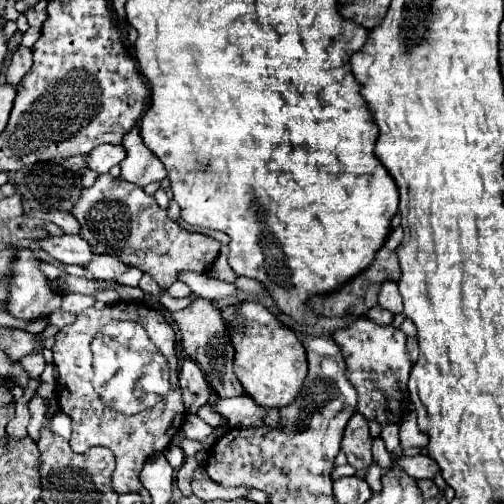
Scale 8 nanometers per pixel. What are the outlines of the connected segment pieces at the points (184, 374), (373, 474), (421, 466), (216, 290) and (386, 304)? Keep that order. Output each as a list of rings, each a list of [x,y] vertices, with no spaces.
[[[184,358],[182,368],[180,368],[180,388],[182,388],[182,398],[184,406],[188,412],[196,414],[196,410],[210,400],[212,388],[208,386],[208,380],[204,380],[204,374],[192,358]]]
[[[372,462],[368,468],[366,468],[366,482],[372,490],[378,490],[380,488],[380,476],[382,476],[382,468],[378,462]]]
[[[418,454],[414,458],[408,458],[408,456],[402,458],[400,456],[398,462],[416,480],[420,480],[420,478],[434,478],[434,476],[440,474],[440,468],[436,466],[436,462],[432,462],[432,458],[426,456],[426,454]]]
[[[184,272],[184,274],[178,274],[176,280],[188,284],[194,294],[204,296],[204,298],[208,298],[208,300],[220,300],[220,298],[232,296],[232,294],[238,290],[236,284],[224,282],[224,280],[216,280],[216,278],[210,278],[210,276],[206,276],[206,274]]]
[[[384,282],[378,290],[378,304],[394,314],[402,312],[402,298],[398,294],[396,282]]]

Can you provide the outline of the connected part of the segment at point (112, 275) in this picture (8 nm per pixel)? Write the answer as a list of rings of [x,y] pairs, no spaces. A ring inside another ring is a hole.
[[[102,254],[98,258],[92,258],[88,262],[88,270],[94,274],[94,278],[102,280],[118,280],[130,266],[124,266],[120,258],[112,258],[112,254]]]

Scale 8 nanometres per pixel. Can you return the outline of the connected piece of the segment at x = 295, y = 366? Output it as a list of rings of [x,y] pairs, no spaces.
[[[240,302],[222,310],[236,348],[236,376],[244,386],[244,392],[254,398],[262,408],[282,408],[292,404],[304,386],[308,374],[308,360],[302,342],[296,334],[280,324],[276,316],[256,302]]]

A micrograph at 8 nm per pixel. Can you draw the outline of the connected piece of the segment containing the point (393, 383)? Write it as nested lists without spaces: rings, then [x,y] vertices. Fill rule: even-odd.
[[[356,318],[356,322],[344,330],[334,332],[334,340],[340,346],[348,364],[348,380],[360,394],[358,412],[368,420],[400,422],[406,398],[406,382],[410,374],[410,360],[406,354],[406,334],[392,324],[376,324],[370,318]]]

